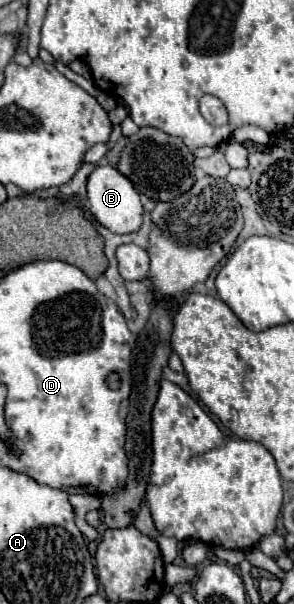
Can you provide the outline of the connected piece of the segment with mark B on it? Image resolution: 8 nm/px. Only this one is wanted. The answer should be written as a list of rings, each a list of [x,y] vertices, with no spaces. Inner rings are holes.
[[[99,165],[87,181],[87,197],[89,197],[89,213],[103,227],[107,227],[109,231],[123,235],[123,233],[133,233],[141,227],[141,223],[143,223],[143,205],[141,205],[139,193],[131,185],[131,181],[127,181],[127,177],[123,177],[117,171],[117,167]]]

